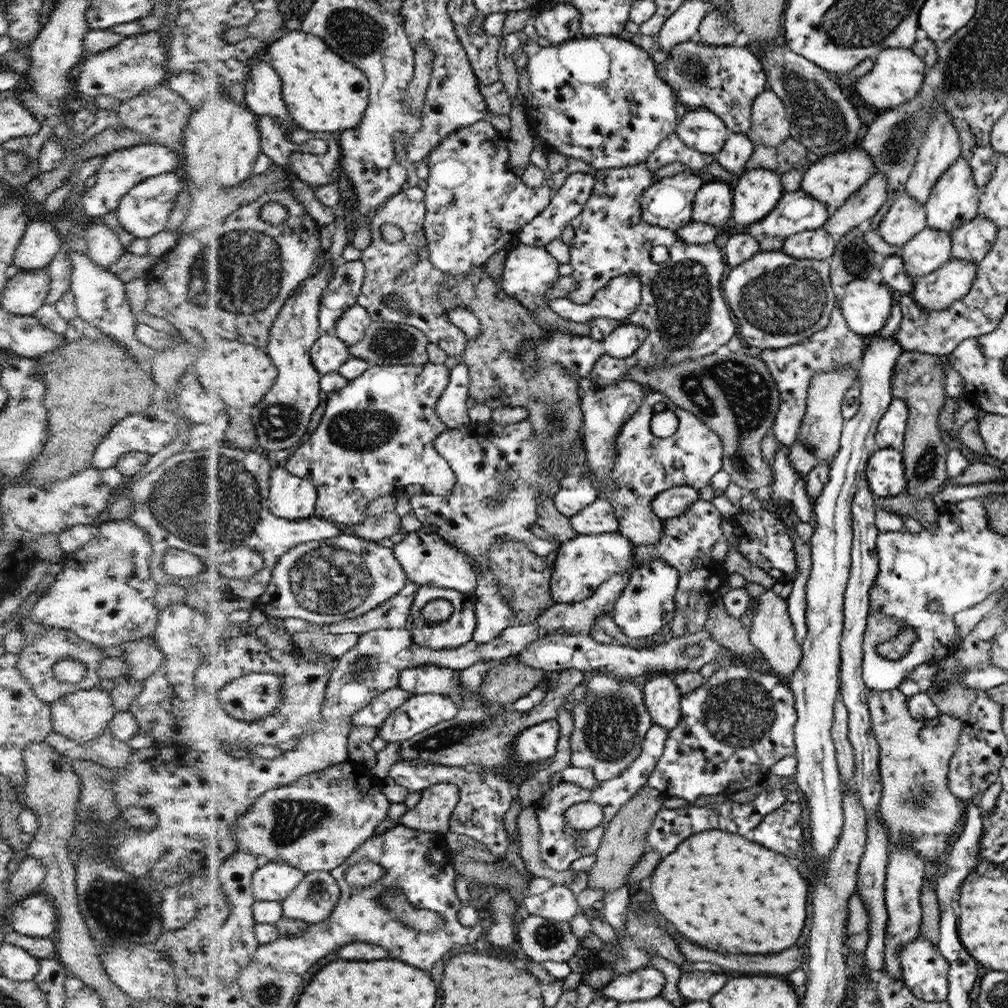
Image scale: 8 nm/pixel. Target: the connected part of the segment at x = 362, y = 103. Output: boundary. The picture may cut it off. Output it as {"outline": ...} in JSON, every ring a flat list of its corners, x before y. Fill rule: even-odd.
{"outline":[[301,30,288,31,267,47,272,65,284,83,284,100,297,124,314,132,342,133,356,129,371,103,371,82,367,72,344,59,326,39]]}

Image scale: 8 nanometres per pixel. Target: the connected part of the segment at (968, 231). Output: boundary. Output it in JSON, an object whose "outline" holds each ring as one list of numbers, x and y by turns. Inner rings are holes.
{"outline":[[984,215,975,216,964,225,960,225,951,234,951,258,974,261,978,266,994,246,999,229,992,219]]}

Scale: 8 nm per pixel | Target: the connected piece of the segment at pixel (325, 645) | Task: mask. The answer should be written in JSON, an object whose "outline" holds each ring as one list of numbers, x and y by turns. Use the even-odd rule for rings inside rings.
{"outline":[[304,631,303,633,295,633,292,638,294,646,298,649,312,648,321,654,342,658,358,647,362,635,360,633,331,634,326,632,317,634]]}

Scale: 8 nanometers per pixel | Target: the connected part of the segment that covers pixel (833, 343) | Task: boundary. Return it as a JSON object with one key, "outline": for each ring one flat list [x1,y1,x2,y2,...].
{"outline":[[836,308,836,311,832,312,832,318,827,326,818,333,812,334,810,340,801,340,800,344,792,344,792,346,776,350,767,349,764,351,754,351,756,356,762,359,767,365,779,391,779,410,774,419,774,424,776,424,776,426,774,426,774,433,777,443,790,447,799,442,801,423,806,418,807,413,807,393,810,391,811,377,815,376,818,372,825,372,826,369,841,368,842,366,847,366,847,364,853,364,853,366,857,368,858,373,858,366,862,362,862,350,866,350,866,348,864,348,862,335,856,334,856,332,851,329,851,326,843,316,842,310]]}

